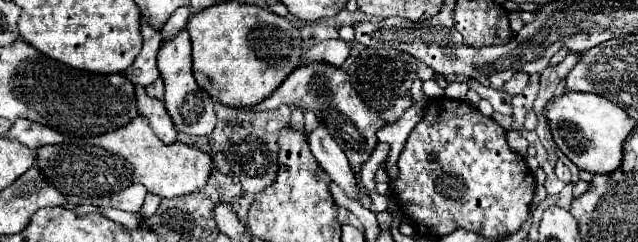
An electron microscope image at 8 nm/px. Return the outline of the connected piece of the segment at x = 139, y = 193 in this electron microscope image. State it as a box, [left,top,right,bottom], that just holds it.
[110,185,148,213]

